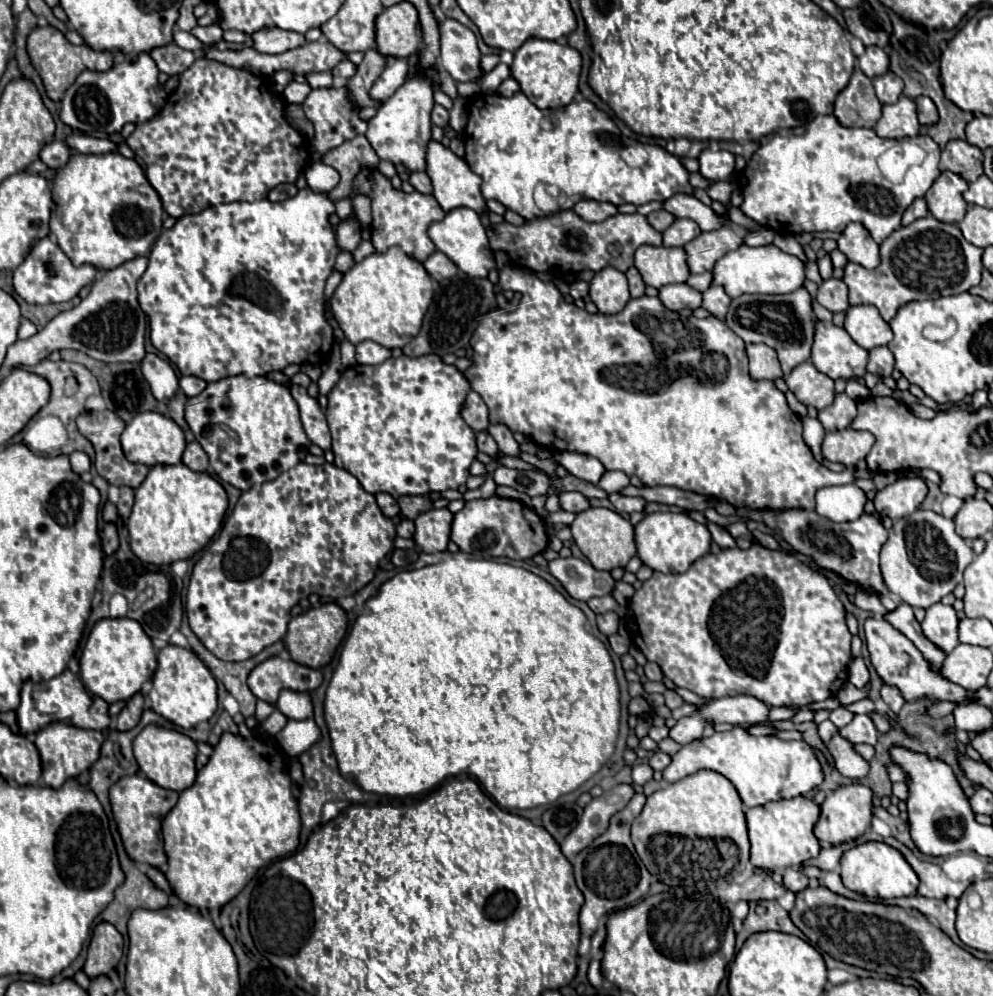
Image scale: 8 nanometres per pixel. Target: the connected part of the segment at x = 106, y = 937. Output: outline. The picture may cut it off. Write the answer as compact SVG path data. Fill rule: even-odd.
M100 923L94 929L94 937L88 947L84 973L94 979L108 975L122 959L122 935L110 923Z

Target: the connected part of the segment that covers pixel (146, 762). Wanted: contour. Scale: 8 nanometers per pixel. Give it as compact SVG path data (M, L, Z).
M148 725L146 729L142 729L142 733L134 739L134 757L142 769L142 773L154 781L156 785L164 787L164 789L172 789L172 791L182 791L186 787L190 787L196 779L196 743L176 731L176 729L166 729L160 725Z

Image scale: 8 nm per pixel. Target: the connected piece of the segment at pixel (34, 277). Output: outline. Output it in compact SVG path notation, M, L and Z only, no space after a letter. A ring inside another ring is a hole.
M52 237L40 239L30 249L30 253L26 255L26 259L14 271L14 289L28 303L46 305L46 303L64 303L64 301L70 301L70 299L74 299L80 293L82 287L92 285L92 281L96 277L96 269L92 265L76 267L66 257L66 253L62 253L62 249L58 247L58 243L50 241L50 239Z

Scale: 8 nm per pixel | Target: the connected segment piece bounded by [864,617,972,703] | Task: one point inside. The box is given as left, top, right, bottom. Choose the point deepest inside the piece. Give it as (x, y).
(896, 660)

